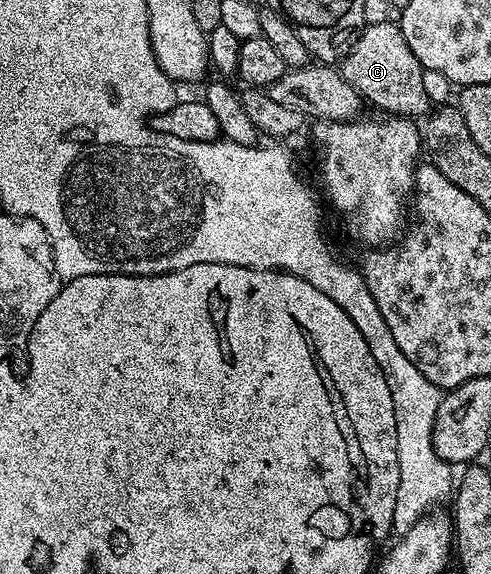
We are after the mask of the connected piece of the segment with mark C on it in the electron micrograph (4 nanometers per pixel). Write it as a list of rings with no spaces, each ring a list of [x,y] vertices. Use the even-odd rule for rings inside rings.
[[[396,20],[365,25],[356,34],[355,42],[339,68],[344,81],[351,83],[368,104],[370,101],[385,109],[381,111],[386,114],[421,119],[430,112],[431,102],[423,87],[425,70],[421,68],[419,59],[411,55],[411,47],[407,47],[407,39],[403,39],[403,31]]]

